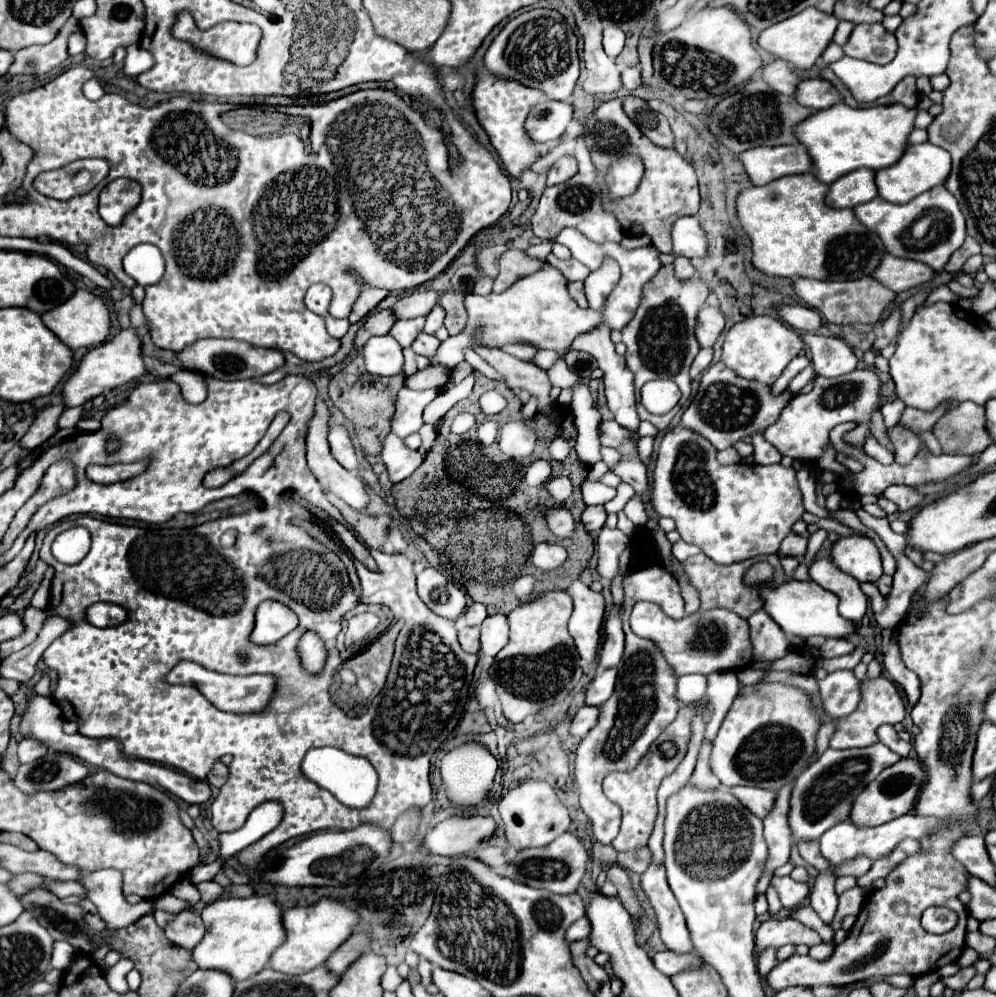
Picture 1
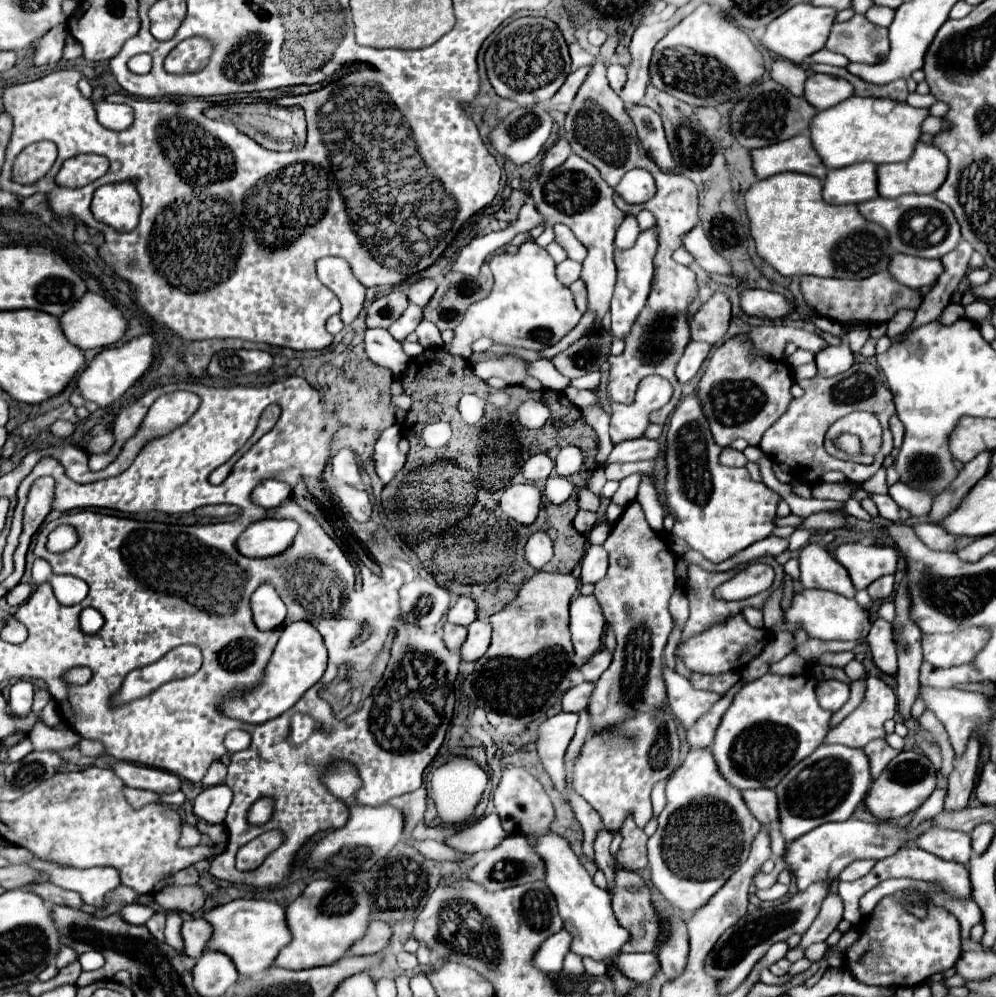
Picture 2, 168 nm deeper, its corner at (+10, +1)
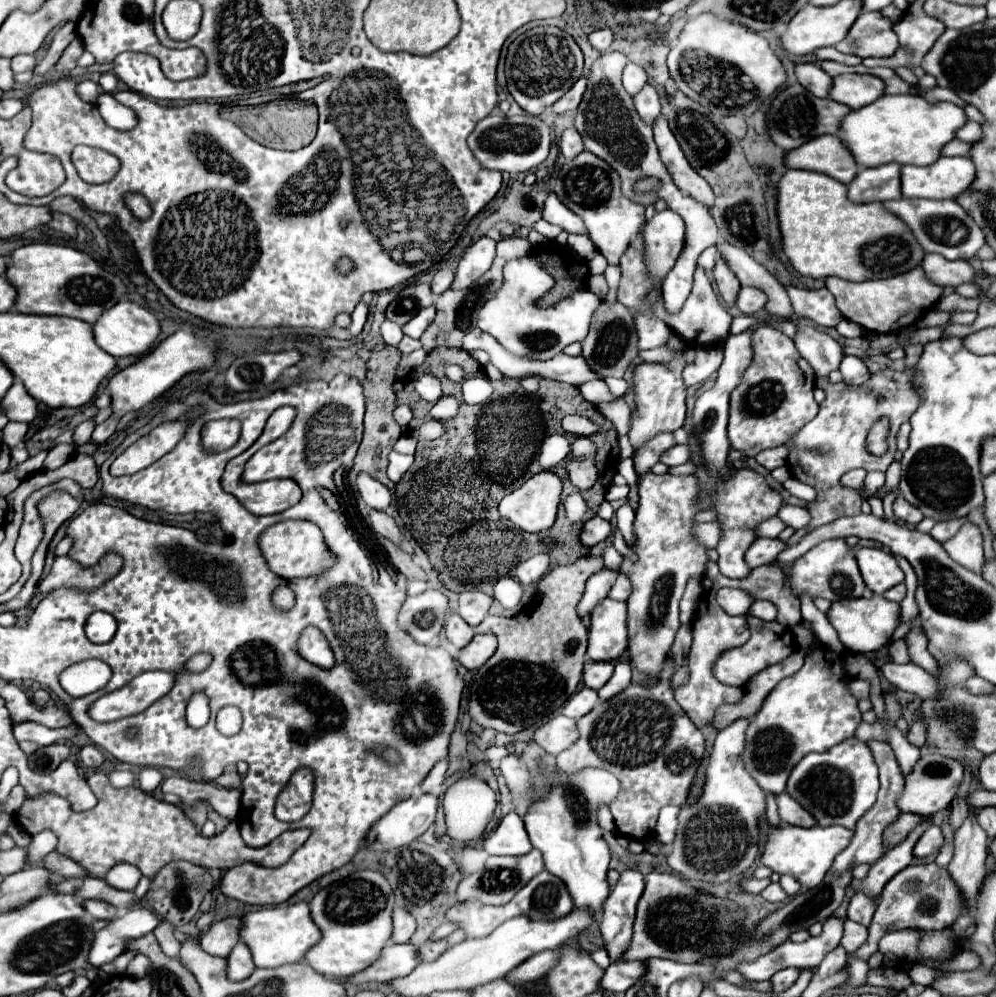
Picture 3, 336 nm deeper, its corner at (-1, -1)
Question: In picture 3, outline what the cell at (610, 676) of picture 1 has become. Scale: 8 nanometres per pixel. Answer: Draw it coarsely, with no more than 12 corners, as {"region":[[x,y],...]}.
{"region":[[581,688],[571,696],[563,714],[583,718],[599,704],[591,688]]}

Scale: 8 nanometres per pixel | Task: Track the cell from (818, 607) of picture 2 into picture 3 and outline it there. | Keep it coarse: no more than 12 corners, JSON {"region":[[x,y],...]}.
{"region":[[847,598],[827,610],[847,650],[883,648],[899,604]]}

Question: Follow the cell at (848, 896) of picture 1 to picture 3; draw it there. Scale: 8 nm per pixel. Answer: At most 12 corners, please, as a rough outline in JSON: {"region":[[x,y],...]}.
{"region":[[831,916],[823,932],[801,944],[787,940],[739,966],[747,980],[771,980],[783,968],[815,968],[843,936]]}

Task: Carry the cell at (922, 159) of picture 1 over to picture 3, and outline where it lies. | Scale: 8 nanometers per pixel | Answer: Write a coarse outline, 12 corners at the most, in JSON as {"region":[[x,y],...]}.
{"region":[[965,156],[903,166],[903,198],[955,198],[975,180]]}

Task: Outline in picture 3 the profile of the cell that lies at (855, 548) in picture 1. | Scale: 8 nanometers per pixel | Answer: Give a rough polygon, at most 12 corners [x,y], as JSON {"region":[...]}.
{"region":[[859,548],[855,558],[875,594],[905,578],[897,558],[881,548]]}

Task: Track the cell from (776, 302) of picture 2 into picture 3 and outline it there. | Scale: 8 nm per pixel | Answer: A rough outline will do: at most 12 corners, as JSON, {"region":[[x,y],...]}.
{"region":[[743,286],[737,308],[755,314],[765,308],[765,292]]}

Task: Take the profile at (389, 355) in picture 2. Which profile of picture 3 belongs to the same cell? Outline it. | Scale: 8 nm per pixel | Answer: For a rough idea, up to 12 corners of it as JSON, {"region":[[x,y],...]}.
{"region":[[389,320],[381,324],[385,344],[397,346],[403,338],[401,326]]}

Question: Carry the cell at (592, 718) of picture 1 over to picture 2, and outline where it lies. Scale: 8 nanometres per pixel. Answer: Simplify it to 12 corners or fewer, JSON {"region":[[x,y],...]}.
{"region":[[560,712],[540,724],[536,750],[566,802],[564,754],[578,714]]}

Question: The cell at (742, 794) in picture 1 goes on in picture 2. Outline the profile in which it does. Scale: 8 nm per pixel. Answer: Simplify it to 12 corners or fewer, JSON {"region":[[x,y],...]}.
{"region":[[770,788],[742,792],[762,824],[778,822],[778,800]]}

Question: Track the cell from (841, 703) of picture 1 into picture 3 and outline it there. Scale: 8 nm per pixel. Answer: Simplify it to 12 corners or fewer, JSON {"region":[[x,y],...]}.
{"region":[[851,680],[849,692],[855,698],[869,696],[869,682]]}

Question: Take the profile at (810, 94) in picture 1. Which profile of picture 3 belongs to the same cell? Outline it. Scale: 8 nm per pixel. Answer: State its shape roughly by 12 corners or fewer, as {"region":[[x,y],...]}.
{"region":[[869,74],[833,78],[829,98],[857,110],[883,96]]}

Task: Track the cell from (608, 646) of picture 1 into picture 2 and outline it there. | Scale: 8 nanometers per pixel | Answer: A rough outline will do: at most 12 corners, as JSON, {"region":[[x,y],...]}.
{"region":[[602,648],[580,668],[586,682],[596,682],[610,666],[612,654]]}

